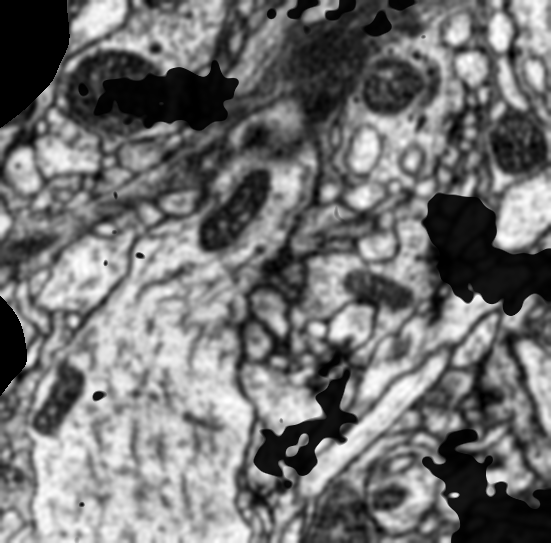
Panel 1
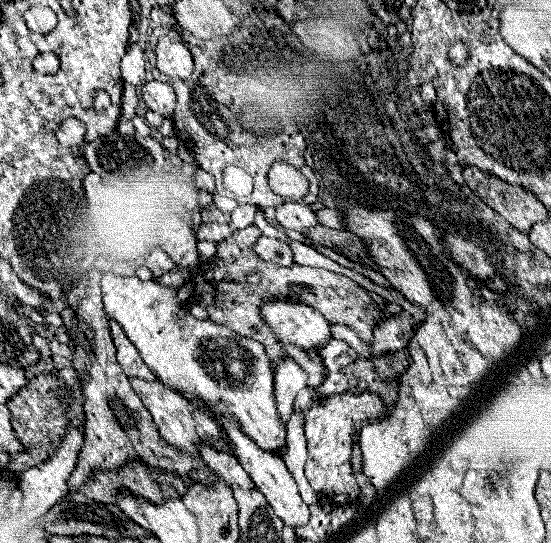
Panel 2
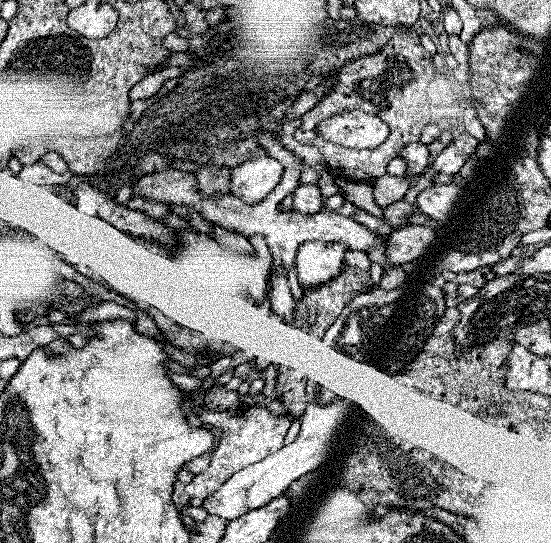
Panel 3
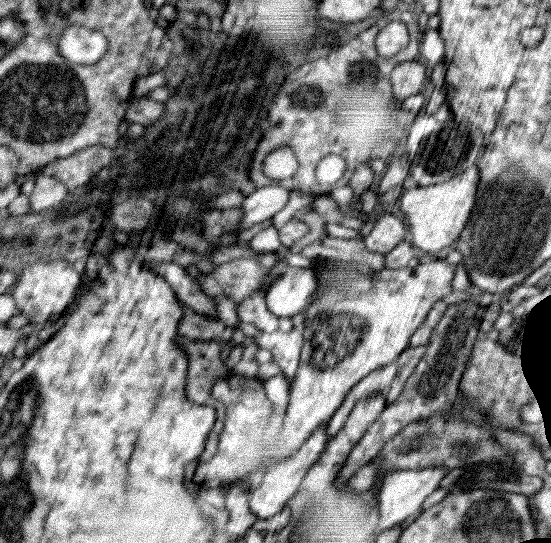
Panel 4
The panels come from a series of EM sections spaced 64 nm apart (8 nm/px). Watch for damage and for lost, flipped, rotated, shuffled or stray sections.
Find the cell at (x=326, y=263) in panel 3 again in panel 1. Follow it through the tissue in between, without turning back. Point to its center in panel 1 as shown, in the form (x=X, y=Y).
(x=354, y=326)

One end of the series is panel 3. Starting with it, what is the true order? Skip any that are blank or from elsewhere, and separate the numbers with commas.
3, 4, 2, 1

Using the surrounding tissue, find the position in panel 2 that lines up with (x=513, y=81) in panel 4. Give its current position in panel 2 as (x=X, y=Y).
(x=60, y=102)

